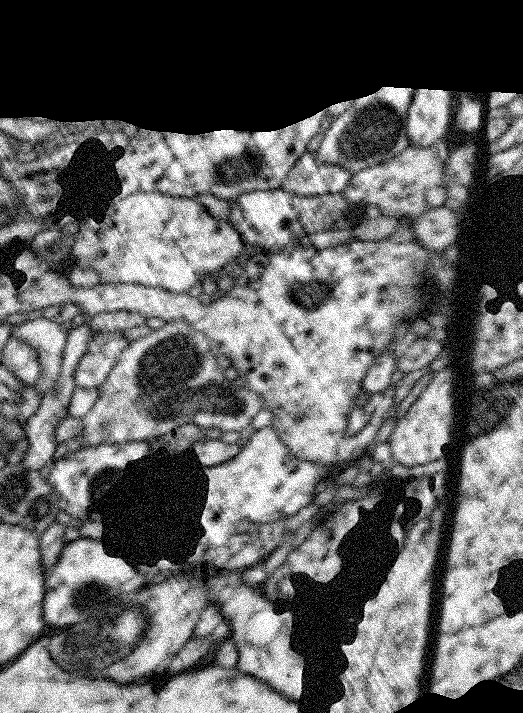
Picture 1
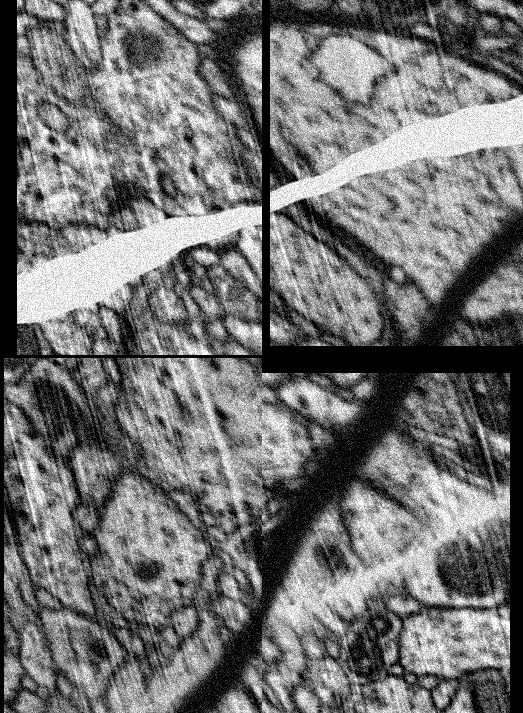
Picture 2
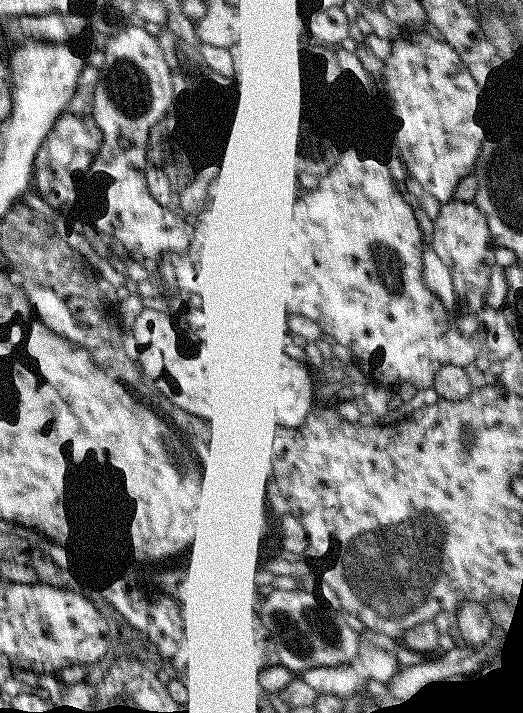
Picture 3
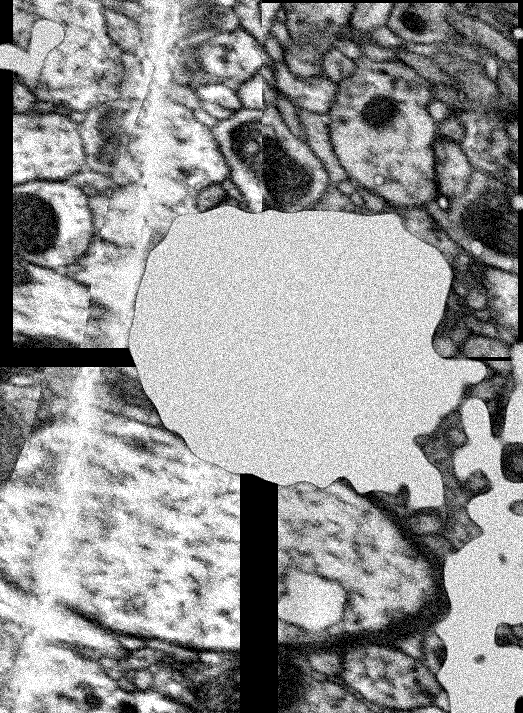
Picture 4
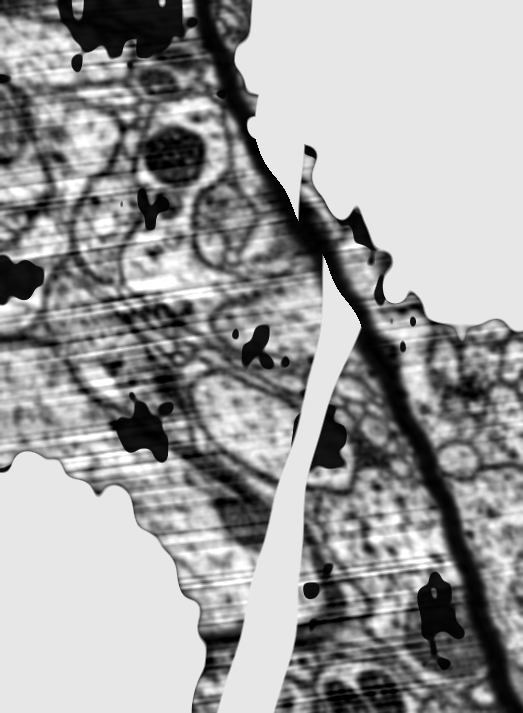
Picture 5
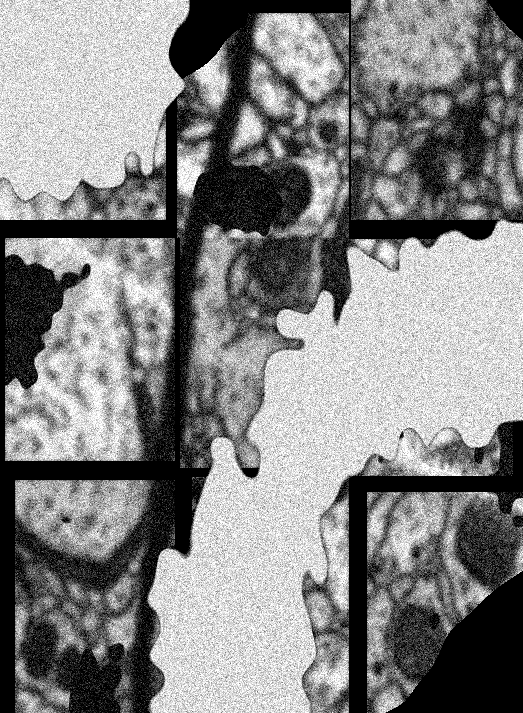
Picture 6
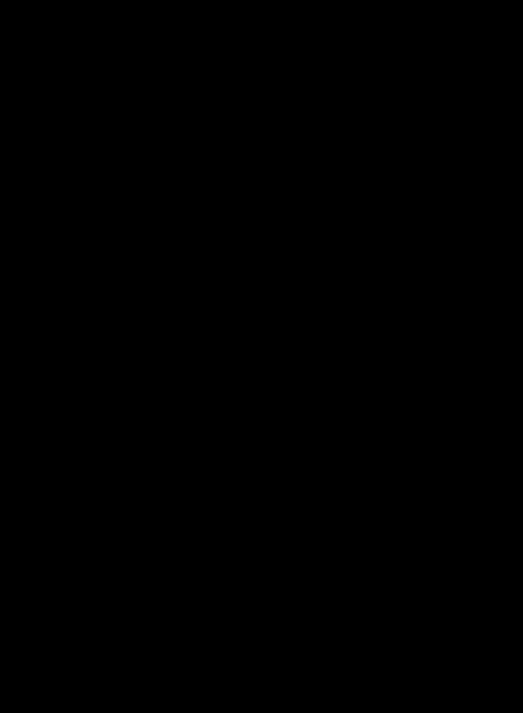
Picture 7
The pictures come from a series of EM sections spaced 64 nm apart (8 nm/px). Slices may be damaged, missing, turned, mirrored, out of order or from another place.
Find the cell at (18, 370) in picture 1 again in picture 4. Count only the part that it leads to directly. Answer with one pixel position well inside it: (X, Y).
(235, 55)

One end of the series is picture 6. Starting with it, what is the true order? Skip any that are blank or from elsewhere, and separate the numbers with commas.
6, 3, 5, 1, 2, 4

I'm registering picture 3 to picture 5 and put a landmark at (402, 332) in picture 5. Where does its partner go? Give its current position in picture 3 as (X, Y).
(407, 250)

